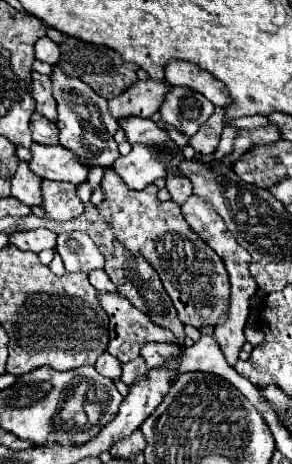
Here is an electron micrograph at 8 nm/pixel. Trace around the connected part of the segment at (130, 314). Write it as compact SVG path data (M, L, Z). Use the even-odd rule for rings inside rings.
M99 293L99 301L101 301L101 307L105 309L105 313L109 315L109 353L113 357L117 357L121 363L129 363L133 359L139 357L139 351L141 351L141 345L145 345L147 341L151 343L177 343L175 335L169 331L169 329L163 329L159 325L155 325L145 313L141 313L137 307L133 307L123 295L119 293L113 293L113 295L101 295Z

